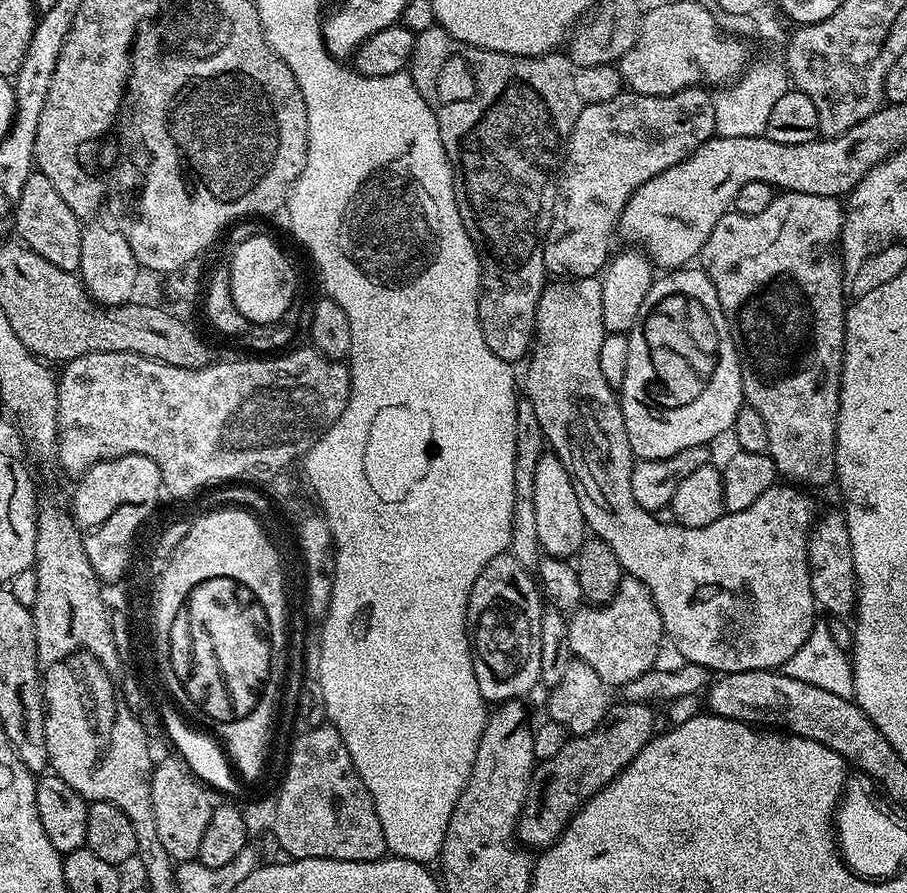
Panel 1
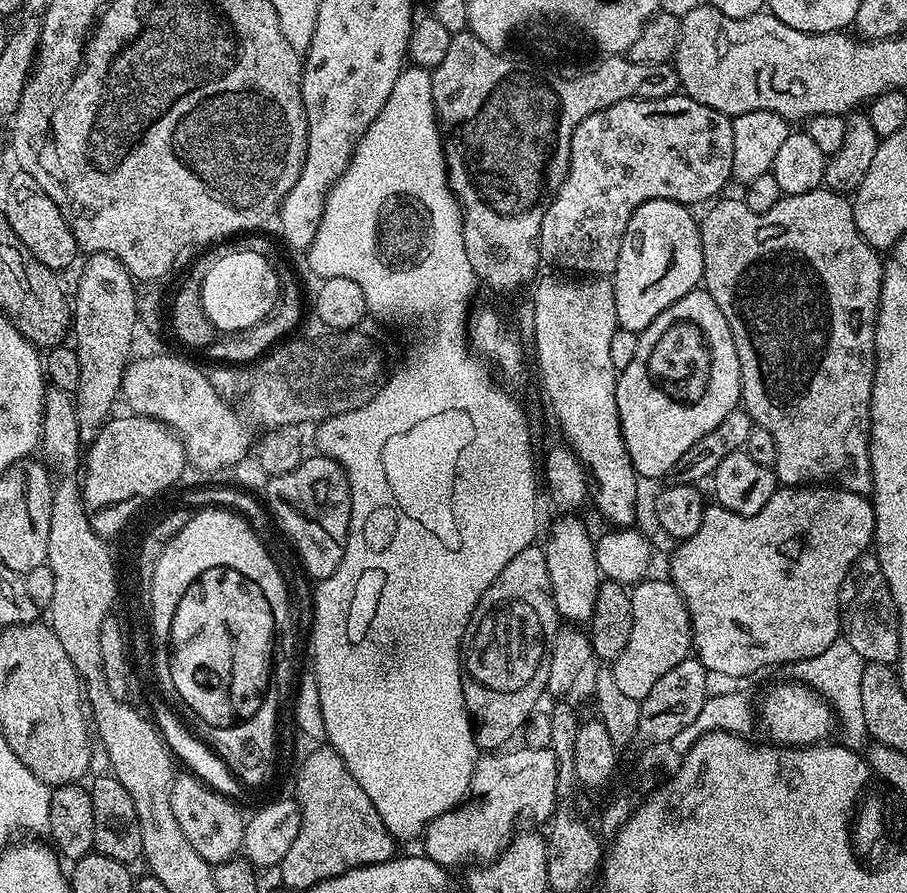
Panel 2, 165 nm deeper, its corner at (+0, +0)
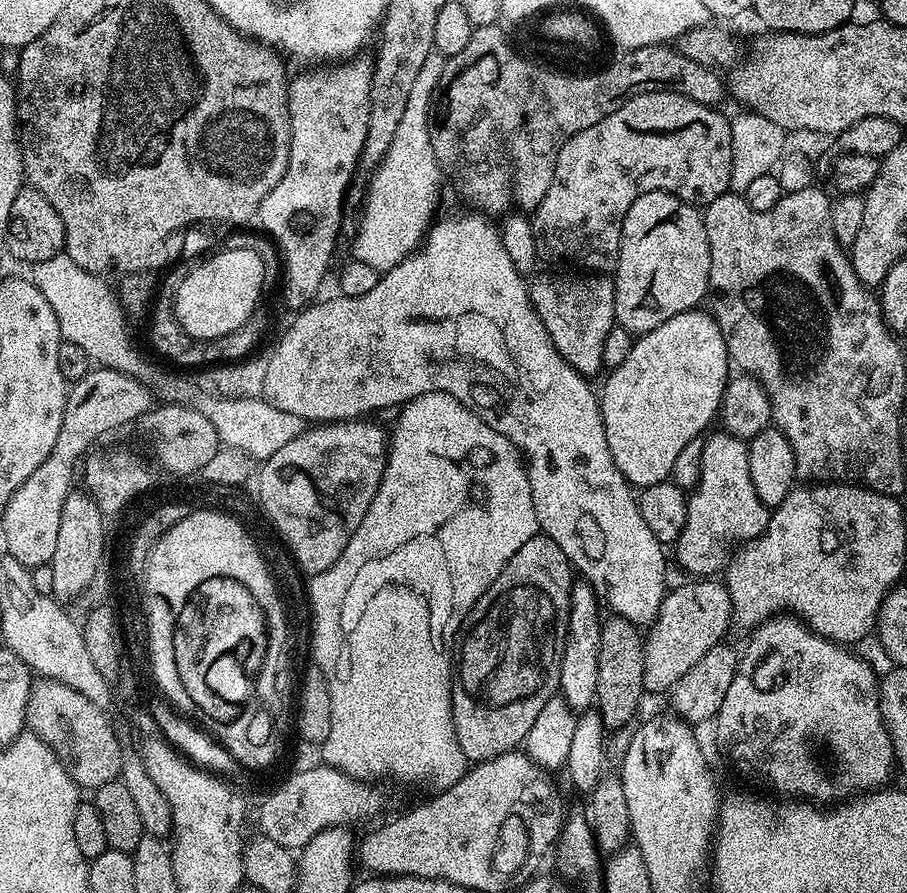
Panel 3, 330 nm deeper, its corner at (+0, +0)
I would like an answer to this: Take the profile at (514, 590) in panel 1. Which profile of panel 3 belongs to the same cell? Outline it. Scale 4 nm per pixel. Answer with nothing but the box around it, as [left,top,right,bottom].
[452,534,574,762]

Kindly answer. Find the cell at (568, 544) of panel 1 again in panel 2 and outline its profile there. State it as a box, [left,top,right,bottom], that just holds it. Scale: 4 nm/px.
[542,514,602,626]

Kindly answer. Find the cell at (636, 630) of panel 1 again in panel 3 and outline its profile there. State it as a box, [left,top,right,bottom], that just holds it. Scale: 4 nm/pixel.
[644,578,733,693]

